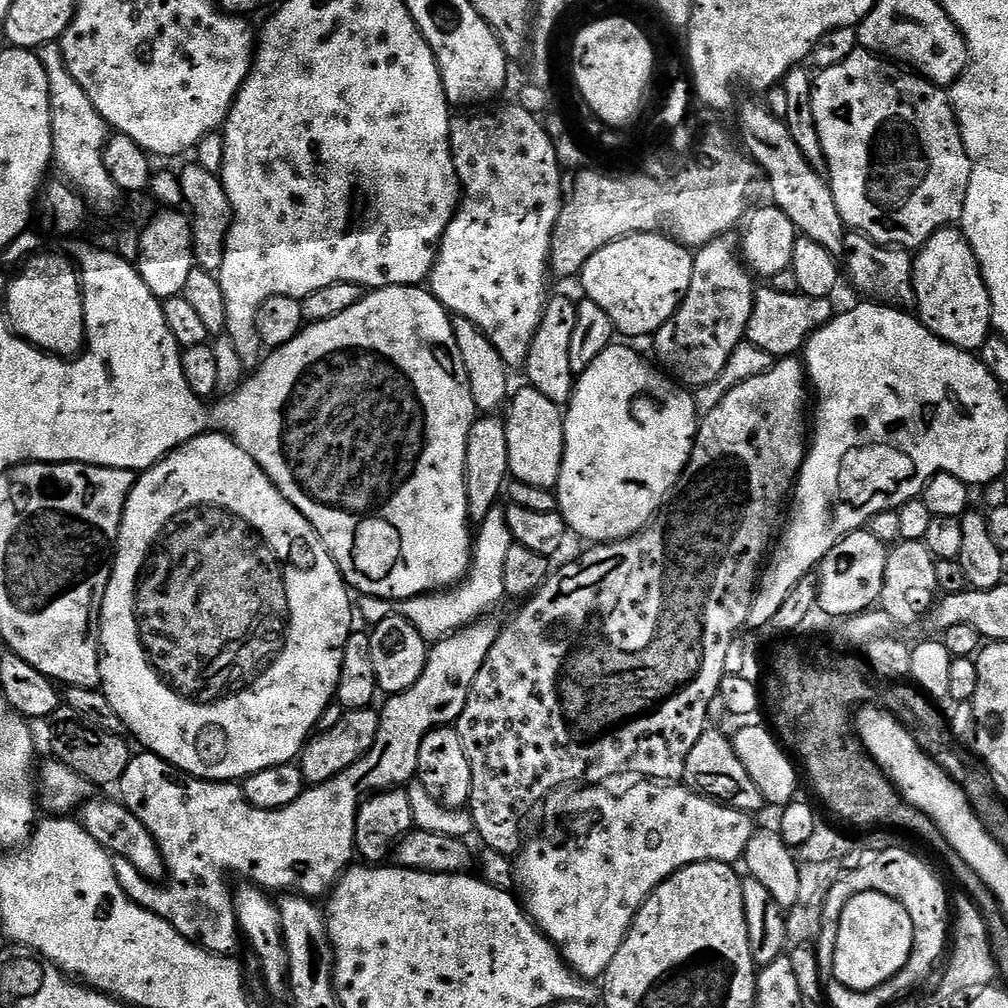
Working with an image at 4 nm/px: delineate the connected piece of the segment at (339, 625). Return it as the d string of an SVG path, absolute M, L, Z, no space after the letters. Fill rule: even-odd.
M196 436L188 444L159 460L154 467L143 469L137 475L136 484L128 495L116 543L116 559L112 561L110 582L106 586L100 611L100 688L110 706L114 706L114 714L122 718L130 736L132 732L131 739L136 739L141 744L141 749L160 756L172 765L177 773L184 775L185 772L196 780L243 781L246 776L258 774L258 770L295 761L304 745L317 731L322 714L335 701L338 678L342 670L343 647L349 634L354 631L354 600L348 595L350 589L345 584L344 576L338 570L334 558L326 550L322 538L314 530L314 526L310 526L306 517L276 489L262 466L258 466L258 462L254 462L254 458L250 458L250 454L246 454L246 450L242 450L242 446L235 444L229 436ZM202 504L225 508L228 512L222 513L221 516L215 516L212 512L184 512ZM148 660L164 675L165 682L173 689L152 669Z

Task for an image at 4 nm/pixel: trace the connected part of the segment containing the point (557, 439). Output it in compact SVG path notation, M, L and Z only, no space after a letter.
M530 386L523 387L517 392L515 389L506 408L506 446L510 446L508 471L512 480L555 489L564 453L564 412L561 405L550 402L546 394L538 394L538 390Z

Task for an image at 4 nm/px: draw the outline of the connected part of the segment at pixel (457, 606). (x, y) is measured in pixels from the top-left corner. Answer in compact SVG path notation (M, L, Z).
M497 506L486 514L486 518L475 529L472 542L472 564L468 567L468 574L459 584L427 596L415 596L409 600L380 600L376 596L360 596L358 600L358 616L368 620L371 616L406 616L410 623L423 632L424 639L429 645L460 632L467 624L487 617L495 604L505 603L506 590L503 580L506 577L502 569L506 567L506 553L514 543L510 528L506 526L504 508Z

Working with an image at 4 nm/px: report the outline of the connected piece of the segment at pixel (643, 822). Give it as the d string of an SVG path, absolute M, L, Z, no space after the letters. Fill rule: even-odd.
M636 783L640 784L618 794L618 802L604 812L602 826L594 832L580 826L576 818L578 800L571 794L565 795L556 808L560 828L546 829L545 841L532 840L529 844L527 841L514 864L519 887L524 887L522 903L536 927L560 951L565 964L577 976L593 982L599 981L610 962L614 962L614 954L618 954L618 946L622 946L638 910L659 884L678 870L698 862L735 865L743 857L754 831L749 813L725 808L707 796L699 796L683 783Z

